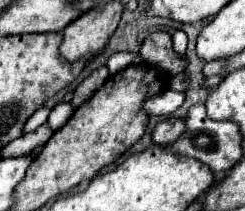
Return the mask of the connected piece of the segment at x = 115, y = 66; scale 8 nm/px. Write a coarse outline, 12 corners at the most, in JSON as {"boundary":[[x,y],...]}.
{"boundary":[[115,53],[107,61],[109,73],[127,69],[135,53]]}

